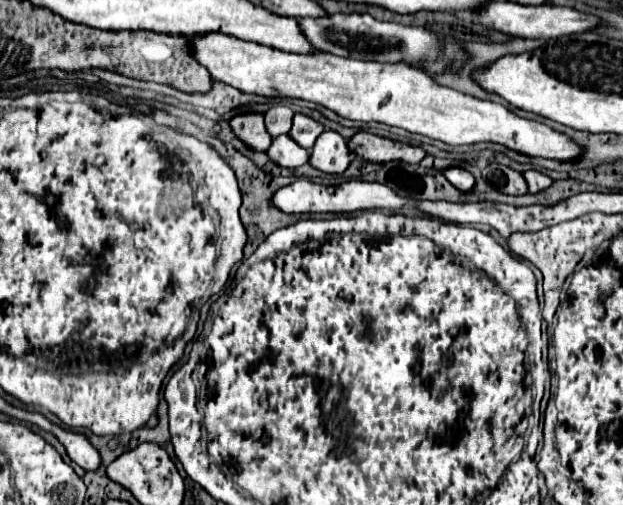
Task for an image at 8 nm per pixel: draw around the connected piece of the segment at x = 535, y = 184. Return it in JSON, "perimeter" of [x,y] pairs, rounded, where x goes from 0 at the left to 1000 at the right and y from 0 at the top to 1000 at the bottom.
{"perimeter":[[[854,335],[841,339],[841,354],[848,362],[851,382],[864,382],[864,378],[870,378],[870,374],[886,366],[886,354],[880,347],[873,347],[870,339],[854,339]]]}

